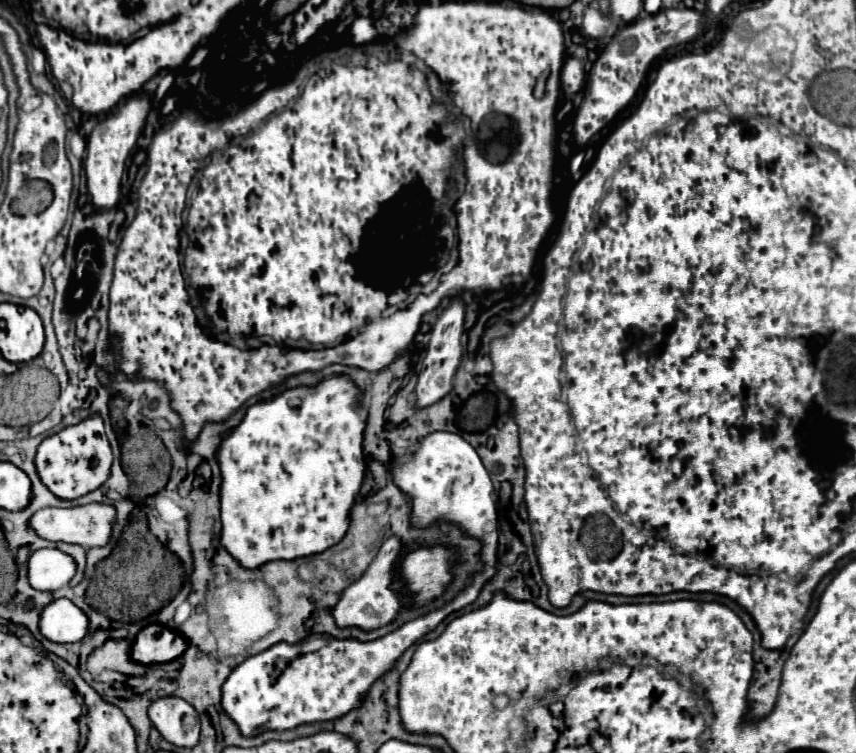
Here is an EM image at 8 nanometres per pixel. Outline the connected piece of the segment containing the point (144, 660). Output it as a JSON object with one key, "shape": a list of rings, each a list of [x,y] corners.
{"shape":[[[149,624],[131,644],[131,660],[143,666],[165,664],[179,658],[185,648],[187,640],[179,632],[161,624]]]}

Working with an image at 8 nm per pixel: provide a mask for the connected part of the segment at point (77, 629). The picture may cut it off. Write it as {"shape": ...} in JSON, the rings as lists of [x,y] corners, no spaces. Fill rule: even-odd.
{"shape":[[[67,598],[53,600],[49,606],[41,610],[39,616],[41,636],[57,644],[79,642],[87,634],[87,628],[87,616]]]}

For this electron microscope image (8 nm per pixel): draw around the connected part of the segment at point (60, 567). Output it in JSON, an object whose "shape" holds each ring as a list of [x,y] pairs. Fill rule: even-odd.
{"shape":[[[57,548],[37,550],[29,556],[27,578],[31,588],[41,592],[55,592],[69,584],[75,574],[75,562],[71,556]]]}

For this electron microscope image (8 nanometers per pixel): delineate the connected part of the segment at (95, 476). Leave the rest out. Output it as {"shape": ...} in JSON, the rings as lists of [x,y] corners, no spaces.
{"shape":[[[93,414],[77,426],[67,426],[61,432],[47,436],[35,454],[35,468],[41,482],[61,500],[75,500],[97,490],[109,476],[113,452],[107,442],[101,416]]]}

